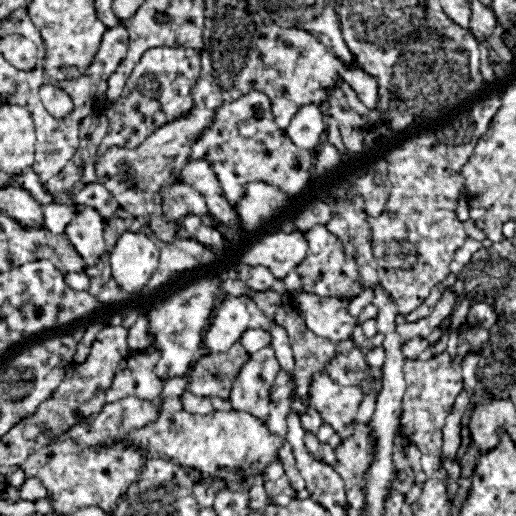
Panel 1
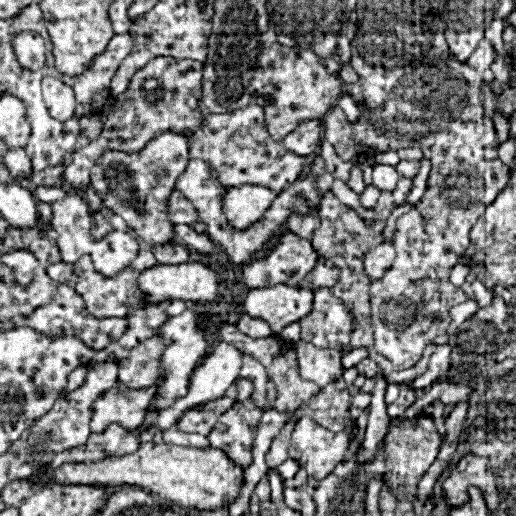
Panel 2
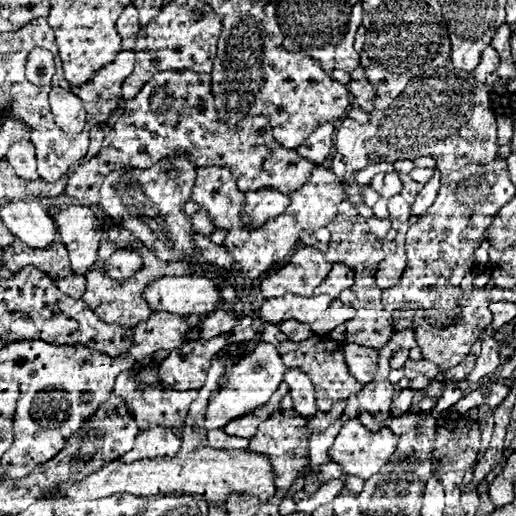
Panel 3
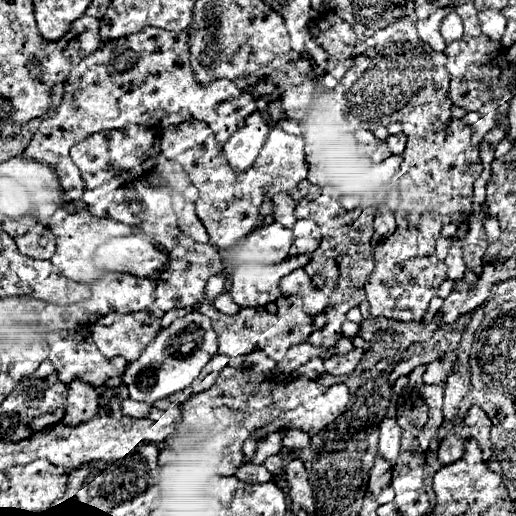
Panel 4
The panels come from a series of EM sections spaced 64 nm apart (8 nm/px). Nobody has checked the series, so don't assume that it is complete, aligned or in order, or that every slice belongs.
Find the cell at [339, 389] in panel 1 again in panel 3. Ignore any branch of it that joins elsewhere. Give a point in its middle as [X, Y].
[359, 452]

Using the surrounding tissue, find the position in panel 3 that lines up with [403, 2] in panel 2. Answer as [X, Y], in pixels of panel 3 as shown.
[410, 8]

